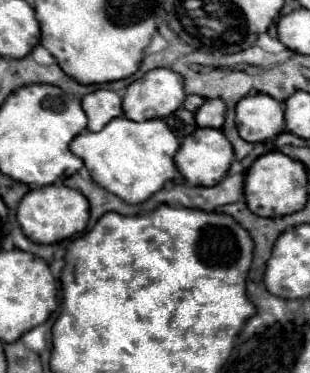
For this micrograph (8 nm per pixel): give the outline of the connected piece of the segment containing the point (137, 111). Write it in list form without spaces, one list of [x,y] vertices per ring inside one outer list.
[[[151,69],[127,85],[123,115],[131,121],[163,119],[183,105],[183,77],[171,69]]]

